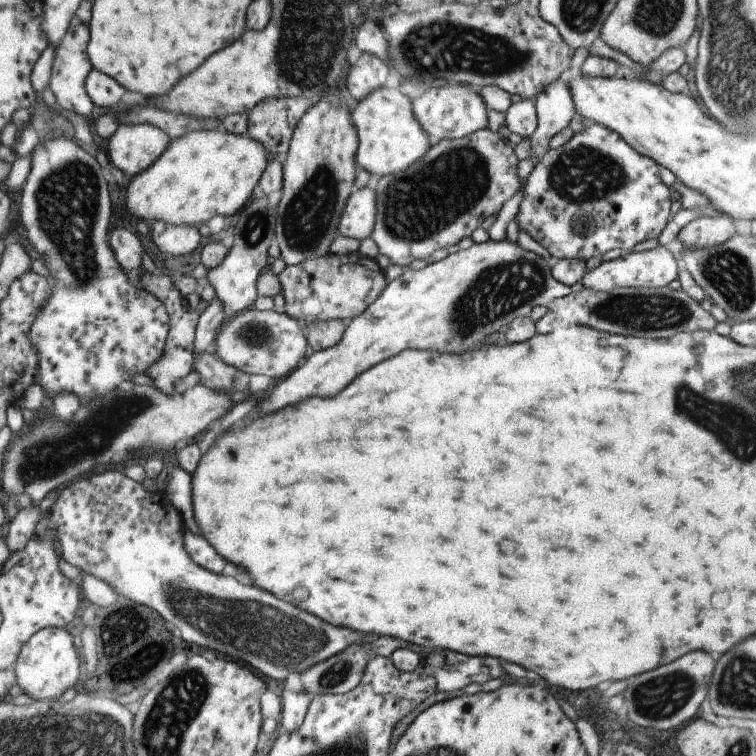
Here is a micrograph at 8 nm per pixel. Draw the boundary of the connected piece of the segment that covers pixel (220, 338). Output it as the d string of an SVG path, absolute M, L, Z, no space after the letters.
M249 306L232 317L223 320L216 328L211 344L211 354L221 362L234 369L249 374L263 374L271 380L278 381L295 368L299 358L303 357L307 346L303 330L299 328L294 318L284 312L256 309Z

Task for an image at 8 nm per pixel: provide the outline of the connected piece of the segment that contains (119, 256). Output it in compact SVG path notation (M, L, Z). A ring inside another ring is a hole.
M116 227L108 232L108 245L113 256L123 270L131 270L140 266L140 256L143 249L138 235L127 228Z

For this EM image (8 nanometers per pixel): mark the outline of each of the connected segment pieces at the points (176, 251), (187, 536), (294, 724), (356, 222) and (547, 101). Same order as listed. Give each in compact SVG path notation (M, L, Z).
M163 221L148 223L151 240L155 246L168 256L181 256L197 248L199 232L197 227L170 225Z
M184 524L182 528L182 545L191 560L201 568L218 575L223 570L226 560L223 560L201 535L191 532Z
M283 687L280 695L280 722L277 734L290 733L299 728L310 700L311 696L303 689L292 692Z
M368 187L354 189L347 197L341 216L339 217L337 232L344 237L363 240L370 236L374 227L375 193Z
M558 80L548 84L534 99L535 130L527 137L529 157L539 160L548 149L548 142L565 128L574 113L572 98L566 82Z

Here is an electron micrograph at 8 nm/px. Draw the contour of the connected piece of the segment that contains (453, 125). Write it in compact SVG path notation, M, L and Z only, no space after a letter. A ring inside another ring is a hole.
M447 83L446 86L441 84L426 86L420 97L413 99L410 103L412 104L412 115L418 122L418 125L426 132L428 140L431 144L440 141L441 139L456 139L462 136L471 134L476 130L486 127L487 116L485 115L486 104L483 99L474 92L473 88L468 89L469 86L461 85L458 86L456 83Z

